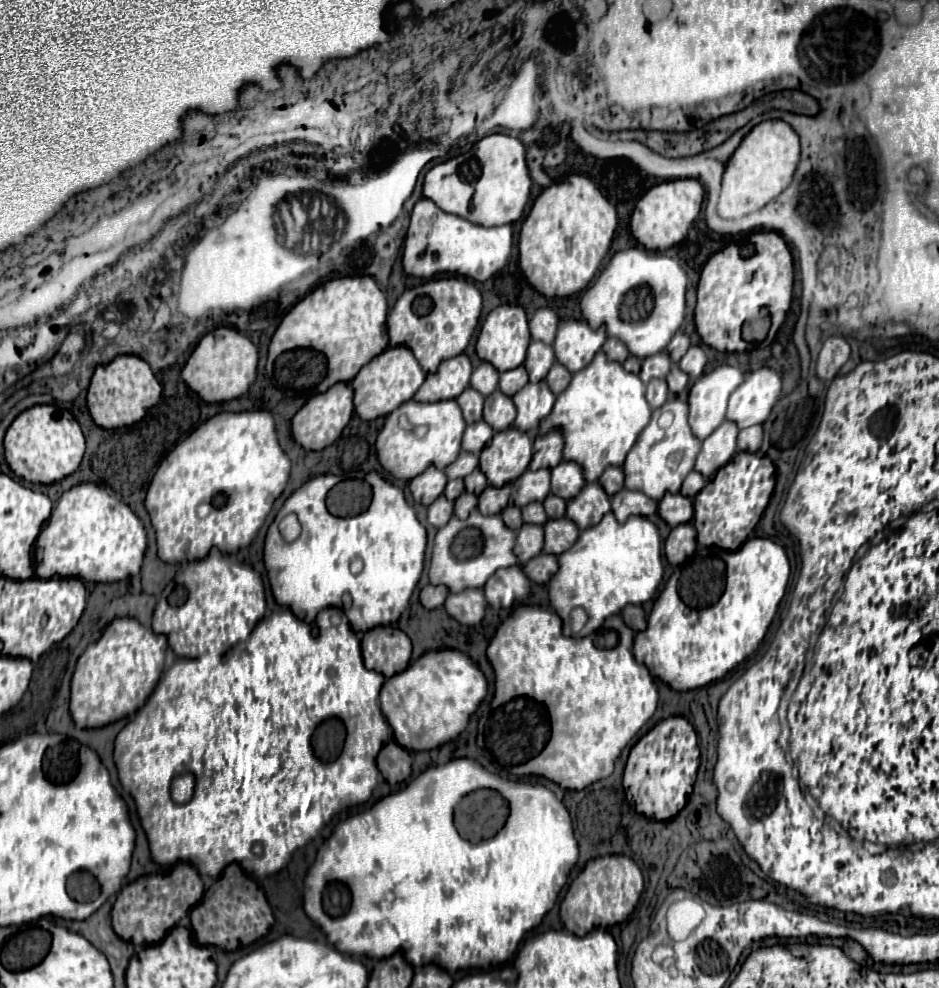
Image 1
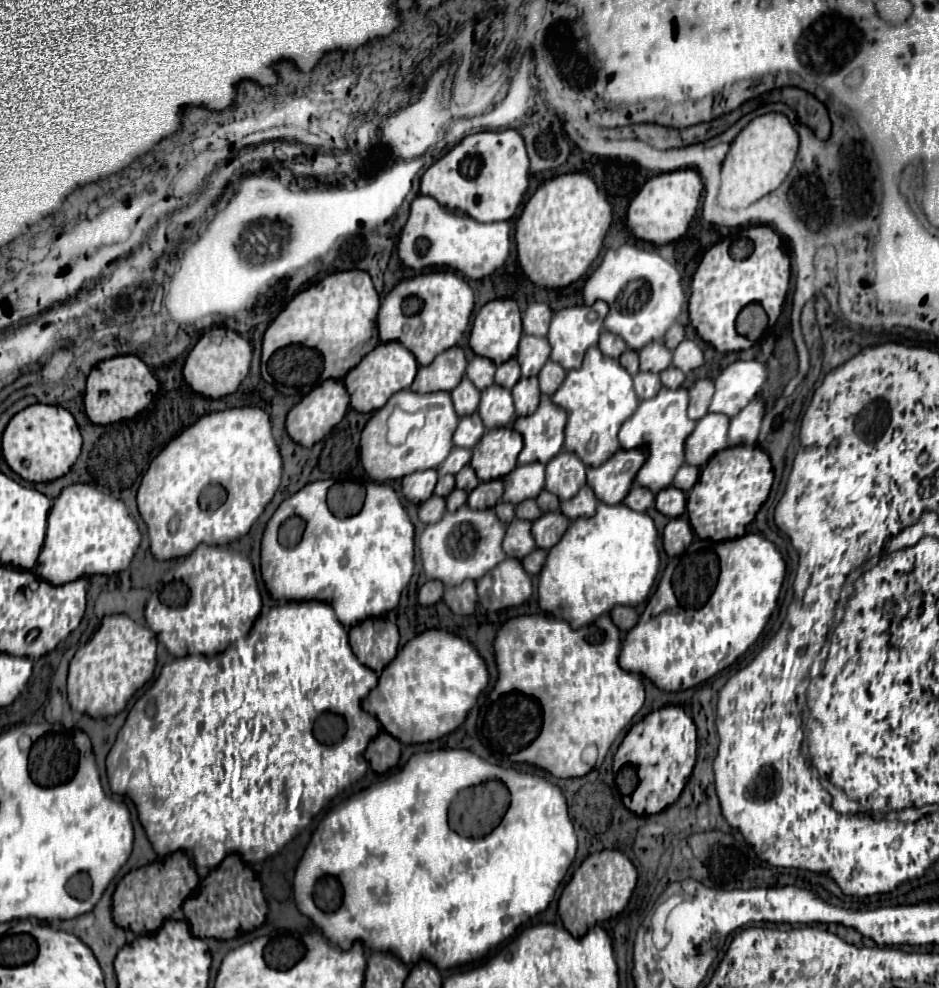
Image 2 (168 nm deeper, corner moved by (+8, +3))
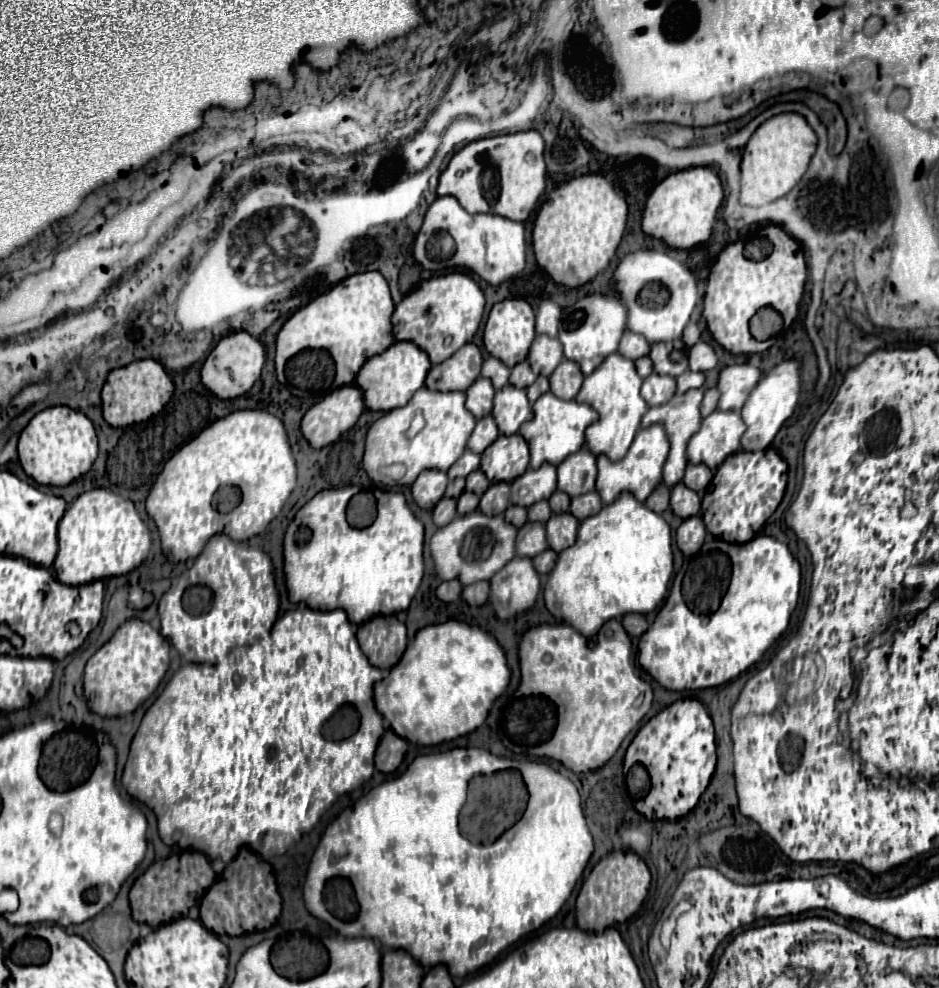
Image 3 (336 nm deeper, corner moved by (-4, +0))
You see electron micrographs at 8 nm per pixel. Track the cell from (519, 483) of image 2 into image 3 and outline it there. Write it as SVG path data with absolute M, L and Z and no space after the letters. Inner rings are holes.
M542 464L538 470L528 468L512 482L512 504L532 506L538 500L548 500L556 492L556 466Z

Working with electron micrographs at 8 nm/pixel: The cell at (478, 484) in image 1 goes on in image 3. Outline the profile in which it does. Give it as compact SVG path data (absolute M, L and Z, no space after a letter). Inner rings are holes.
M474 470L468 478L466 478L466 490L474 492L476 496L482 496L486 490L490 488L490 480L486 478L486 474L482 470Z

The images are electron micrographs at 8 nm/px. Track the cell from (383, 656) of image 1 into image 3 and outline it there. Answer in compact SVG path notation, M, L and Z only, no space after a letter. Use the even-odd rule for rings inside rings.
M376 616L366 624L360 624L358 640L368 660L382 670L394 668L408 644L406 626L396 616Z

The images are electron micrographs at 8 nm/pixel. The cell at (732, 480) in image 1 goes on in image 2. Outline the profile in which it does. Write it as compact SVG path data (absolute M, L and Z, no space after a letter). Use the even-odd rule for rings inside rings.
M756 445L728 447L722 453L716 453L708 465L702 469L698 485L688 493L686 509L692 529L700 539L728 541L742 537L746 525L756 517L762 503L768 499L770 487L774 481L770 457Z

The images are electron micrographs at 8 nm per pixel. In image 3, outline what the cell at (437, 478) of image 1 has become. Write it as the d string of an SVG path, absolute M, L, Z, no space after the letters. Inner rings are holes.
M426 470L412 484L412 498L420 508L432 510L434 504L444 496L446 486L448 486L446 472L442 472L442 470Z

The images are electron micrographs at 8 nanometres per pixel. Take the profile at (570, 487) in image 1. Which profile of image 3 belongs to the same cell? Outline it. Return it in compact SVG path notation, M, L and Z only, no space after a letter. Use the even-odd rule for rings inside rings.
M582 448L570 454L558 466L558 490L566 492L570 498L592 492L596 484L596 456Z

